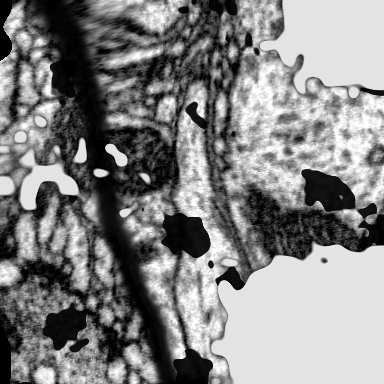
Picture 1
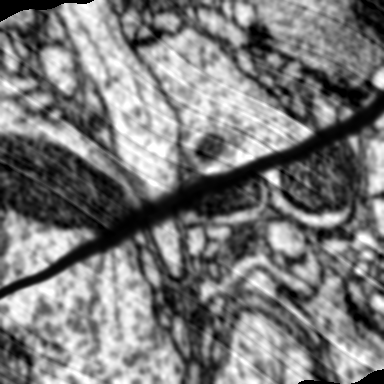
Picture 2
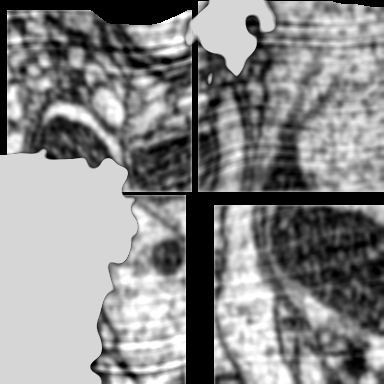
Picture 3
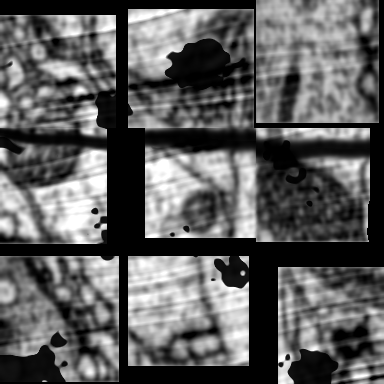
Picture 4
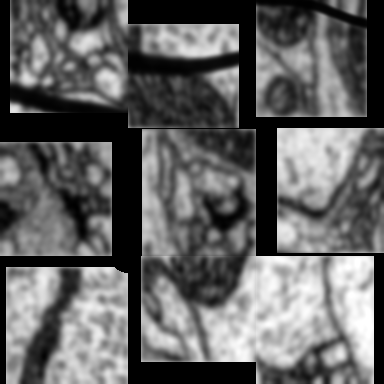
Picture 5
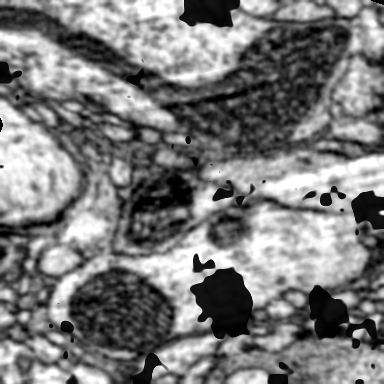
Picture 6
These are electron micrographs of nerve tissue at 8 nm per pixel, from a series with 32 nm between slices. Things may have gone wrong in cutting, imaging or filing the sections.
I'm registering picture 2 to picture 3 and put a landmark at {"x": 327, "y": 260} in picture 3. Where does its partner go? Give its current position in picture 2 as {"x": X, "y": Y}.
{"x": 76, "y": 186}

